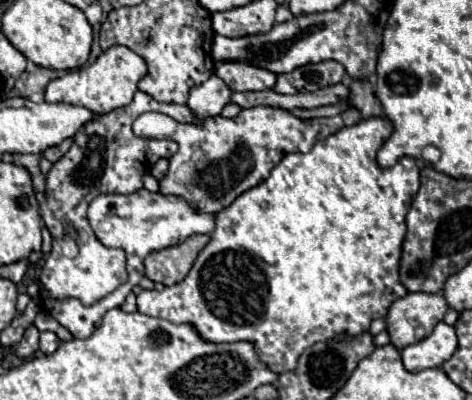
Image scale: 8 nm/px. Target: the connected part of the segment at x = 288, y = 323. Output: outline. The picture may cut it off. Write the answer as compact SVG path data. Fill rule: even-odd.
M383 117L363 119L357 125L343 127L337 133L329 135L325 139L325 143L319 141L309 153L289 153L289 155L285 155L279 161L279 165L273 167L269 179L265 179L261 185L245 191L227 209L217 213L215 231L211 235L211 241L199 253L191 271L187 273L187 277L181 283L165 287L163 291L153 289L153 291L141 291L137 295L139 311L145 313L145 315L151 315L151 317L167 319L167 321L177 323L177 325L179 323L189 323L189 325L195 327L199 337L209 341L209 343L249 341L249 343L255 345L257 355L267 365L267 369L271 369L273 373L293 371L297 367L299 355L307 347L315 345L317 341L329 341L337 335L359 335L359 333L367 331L373 319L383 319L385 313L391 307L391 303L397 301L399 297L407 295L407 289L399 283L397 273L399 273L399 259L401 259L401 243L403 243L405 231L407 231L405 215L409 211L413 195L419 189L419 167L417 167L416 160L411 157L405 157L395 163L393 167L387 167L387 169L377 165L377 161L375 161L377 149L387 141L391 131L393 131L393 125L391 125L389 119L383 119Z

